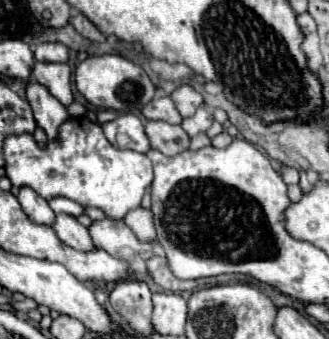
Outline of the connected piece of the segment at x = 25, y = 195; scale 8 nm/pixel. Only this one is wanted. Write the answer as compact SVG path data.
M20 188L18 200L20 200L24 212L30 216L30 220L34 220L36 224L46 224L46 226L54 224L56 214L48 206L48 202L42 196L38 196L32 188Z

